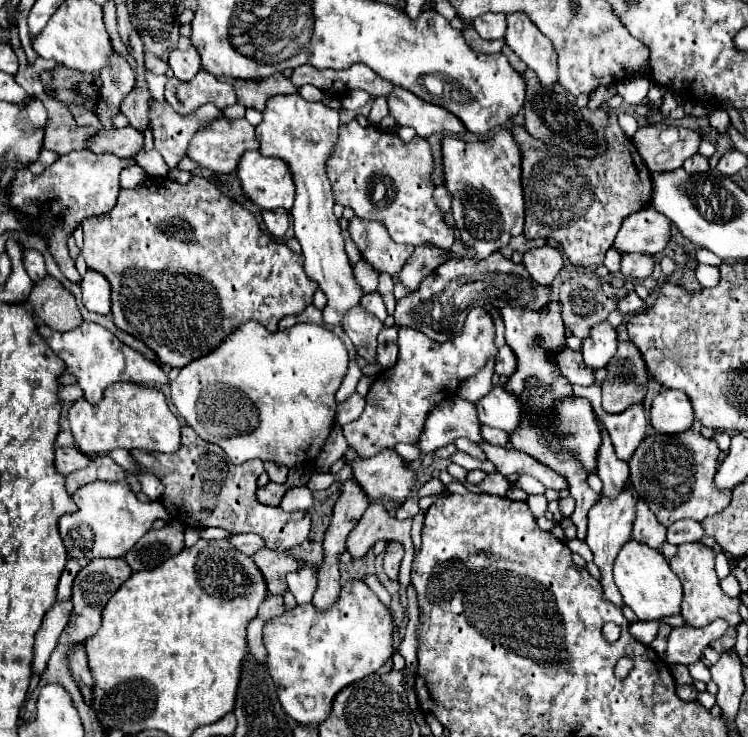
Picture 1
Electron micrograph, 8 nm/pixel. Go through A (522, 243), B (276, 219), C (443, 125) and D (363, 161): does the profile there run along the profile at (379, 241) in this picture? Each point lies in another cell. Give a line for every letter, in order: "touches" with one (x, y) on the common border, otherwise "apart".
A: apart
B: apart
C: apart
D: touches (386, 229)

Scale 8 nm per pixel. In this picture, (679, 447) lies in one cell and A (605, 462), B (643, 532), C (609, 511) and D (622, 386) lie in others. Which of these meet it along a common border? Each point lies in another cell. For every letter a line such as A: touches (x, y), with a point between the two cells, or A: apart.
A: touches (629, 475)
B: touches (652, 512)
C: touches (633, 493)
D: apart

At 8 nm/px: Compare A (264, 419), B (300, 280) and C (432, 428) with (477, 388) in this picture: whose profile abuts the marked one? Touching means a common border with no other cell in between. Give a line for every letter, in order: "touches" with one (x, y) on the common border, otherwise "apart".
A: apart
B: apart
C: touches (465, 398)

